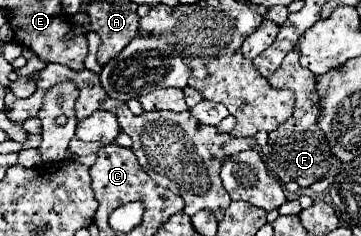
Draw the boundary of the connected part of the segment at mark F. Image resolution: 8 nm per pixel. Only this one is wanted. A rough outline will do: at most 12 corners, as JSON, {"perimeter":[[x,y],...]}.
{"perimeter":[[289,51],[269,77],[297,95],[269,133],[263,163],[279,183],[311,187],[343,163],[317,127],[315,75]]}

